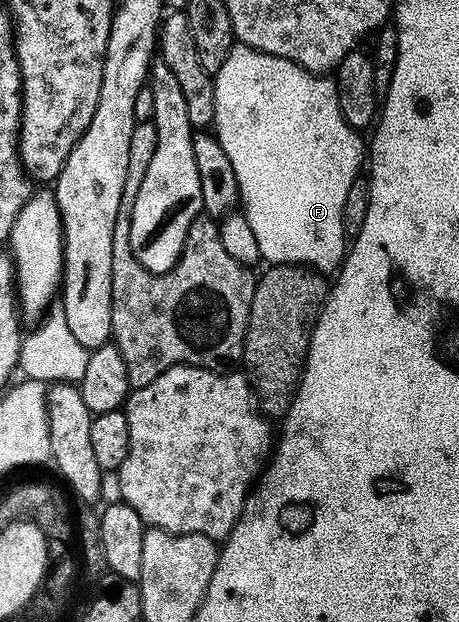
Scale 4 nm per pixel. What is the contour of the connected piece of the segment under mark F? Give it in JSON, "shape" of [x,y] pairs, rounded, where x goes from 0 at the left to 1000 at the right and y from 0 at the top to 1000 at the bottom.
{"shape":[[[508,71],[501,88],[492,88],[492,101],[466,119],[466,166],[471,167],[471,193],[466,196],[466,219],[484,230],[484,243],[501,256],[510,267],[510,281],[519,281],[519,301],[527,341],[562,384],[562,404],[577,421],[593,426],[669,426],[697,434],[715,442],[739,434],[754,412],[754,376],[745,359],[745,326],[754,326],[754,307],[763,307],[763,294],[786,277],[784,257],[795,257],[797,233],[784,228],[786,215],[767,207],[754,198],[754,191],[741,177],[741,146],[732,141],[730,129],[706,121],[691,121],[667,114],[654,105],[643,105],[632,95],[599,92],[586,85],[573,85],[560,79],[547,79],[542,72]]]}

